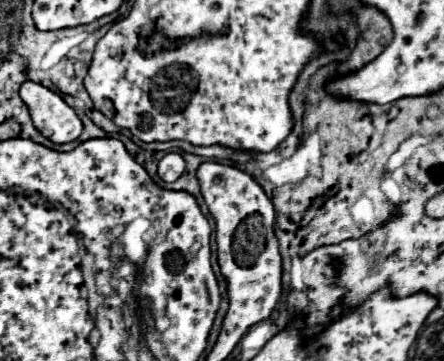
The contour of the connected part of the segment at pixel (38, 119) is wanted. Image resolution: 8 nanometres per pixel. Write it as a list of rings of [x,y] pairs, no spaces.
[[[24,82],[20,88],[20,98],[26,102],[34,126],[54,144],[72,142],[82,134],[82,120],[60,94],[36,82]]]

